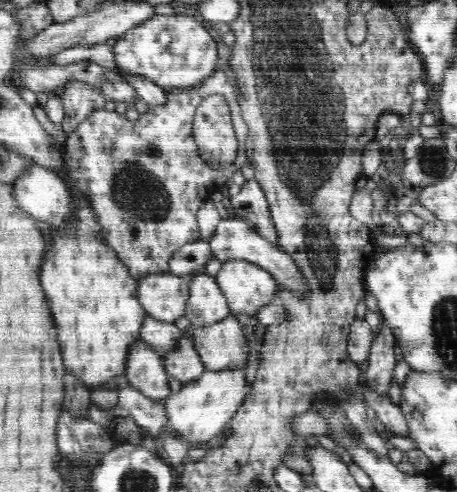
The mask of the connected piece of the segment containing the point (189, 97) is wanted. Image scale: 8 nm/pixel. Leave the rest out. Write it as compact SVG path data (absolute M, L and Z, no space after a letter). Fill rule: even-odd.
M213 71L195 88L166 88L164 105L149 107L138 120L131 121L116 111L99 109L92 112L79 126L68 133L63 156L64 168L70 180L69 187L81 193L93 207L97 221L101 225L101 236L109 247L113 247L117 257L128 268L129 274L138 281L146 274L169 273L168 262L184 244L201 239L197 212L210 196L225 188L227 178L247 163L246 141L247 123L242 117L235 88L227 81L222 71ZM221 94L225 97L232 115L232 125L238 138L238 156L222 170L211 169L198 153L192 128L199 104L207 96Z

